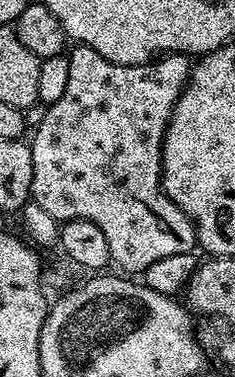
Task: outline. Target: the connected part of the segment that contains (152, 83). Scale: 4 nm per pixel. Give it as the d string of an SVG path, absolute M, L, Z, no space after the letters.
M75 45L69 51L69 86L65 88L65 94L61 101L50 104L43 115L43 120L39 123L39 128L34 131L29 139L31 156L33 157L33 181L31 182L31 199L50 217L58 221L68 219L84 219L93 221L101 233L105 233L105 241L109 245L111 254L111 263L114 264L120 272L123 273L142 273L149 269L155 261L161 261L165 257L173 257L177 253L192 253L196 250L197 240L195 238L195 226L191 223L191 218L186 215L175 202L167 196L161 186L161 176L163 174L163 135L167 132L167 123L171 120L171 114L175 108L175 102L179 100L179 94L183 92L183 87L191 76L193 63L186 55L176 55L168 53L162 57L156 58L150 63L139 63L136 67L129 65L117 65L101 53L82 45Z

